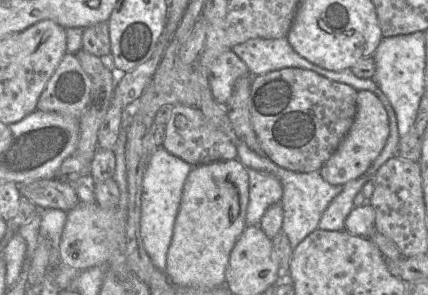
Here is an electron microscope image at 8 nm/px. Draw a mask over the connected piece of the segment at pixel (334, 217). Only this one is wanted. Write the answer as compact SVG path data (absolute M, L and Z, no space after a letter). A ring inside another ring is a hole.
M372 175L360 176L343 186L342 191L330 202L323 212L318 229L326 231L344 231L345 220L355 207L354 197L361 192L366 182L373 179Z

